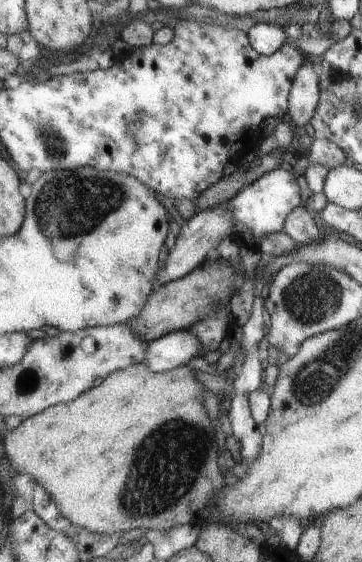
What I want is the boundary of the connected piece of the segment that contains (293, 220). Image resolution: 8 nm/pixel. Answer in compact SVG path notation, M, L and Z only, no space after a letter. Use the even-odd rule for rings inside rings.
M299 205L286 216L281 232L290 236L298 245L308 246L312 242L320 242L322 238L319 237L320 232L314 219L314 216L310 216L310 212Z

